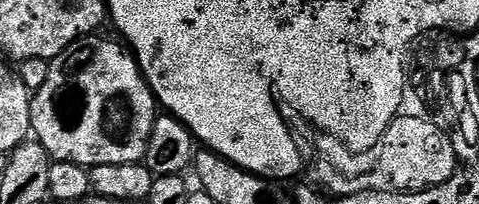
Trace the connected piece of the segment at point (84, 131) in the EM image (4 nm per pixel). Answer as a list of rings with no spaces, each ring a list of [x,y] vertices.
[[[91,38],[85,45],[75,45],[70,50],[65,51],[63,55],[58,55],[53,59],[48,69],[48,81],[44,81],[44,85],[40,85],[40,89],[33,92],[30,101],[30,130],[38,142],[44,145],[51,160],[60,163],[75,163],[89,169],[100,165],[128,165],[129,163],[143,162],[148,149],[148,137],[152,137],[152,125],[158,120],[160,114],[159,104],[156,102],[150,86],[146,83],[146,79],[142,76],[142,70],[138,68],[138,60],[134,58],[133,54],[121,42],[118,44],[113,43],[110,39],[98,38]]]

